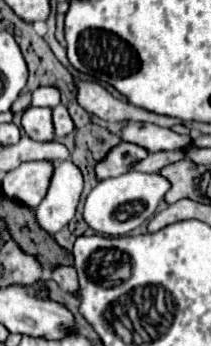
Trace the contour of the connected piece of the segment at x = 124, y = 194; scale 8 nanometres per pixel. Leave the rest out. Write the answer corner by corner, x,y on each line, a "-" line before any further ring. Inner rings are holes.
125,172
121,176
115,176
115,178
109,178
109,180
101,180
93,190
91,194
87,196
85,200
85,220
87,224
99,232
99,234
105,234
105,236
123,236
127,232
131,232
133,228
137,228
145,218
151,218
153,212
157,210
159,202
163,200
165,192
171,188
169,180
163,178
159,172
155,174
143,174
143,172
-
129,202
139,202
143,204
143,212
137,212
137,214
131,214
125,222
117,220
117,210
119,208
125,208

